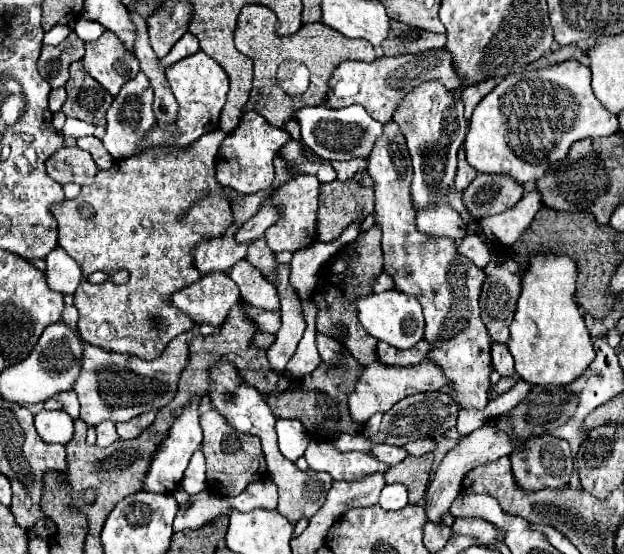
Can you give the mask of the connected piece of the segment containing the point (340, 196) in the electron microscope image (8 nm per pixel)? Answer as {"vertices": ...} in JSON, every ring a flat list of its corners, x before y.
{"vertices":[[334,180,330,184,320,186,320,198,318,198,318,240,320,242,334,242,342,230,360,218,366,218,374,212,374,188,362,186,358,180]]}

